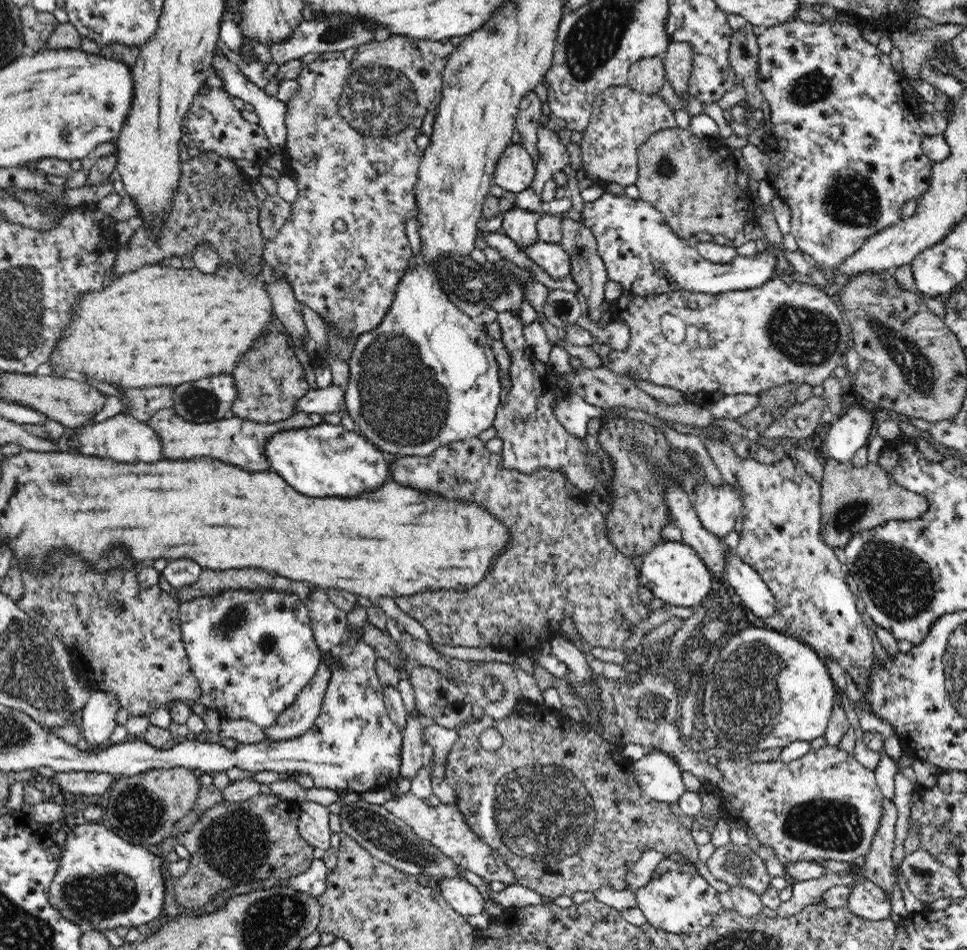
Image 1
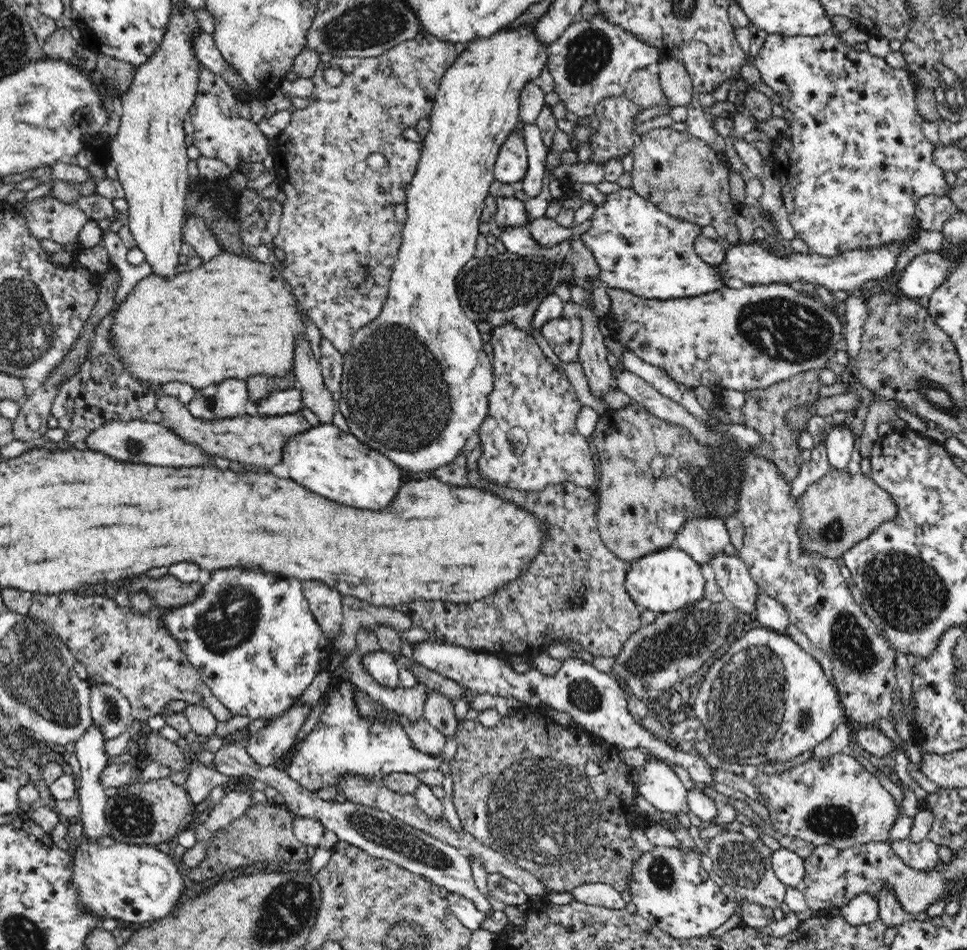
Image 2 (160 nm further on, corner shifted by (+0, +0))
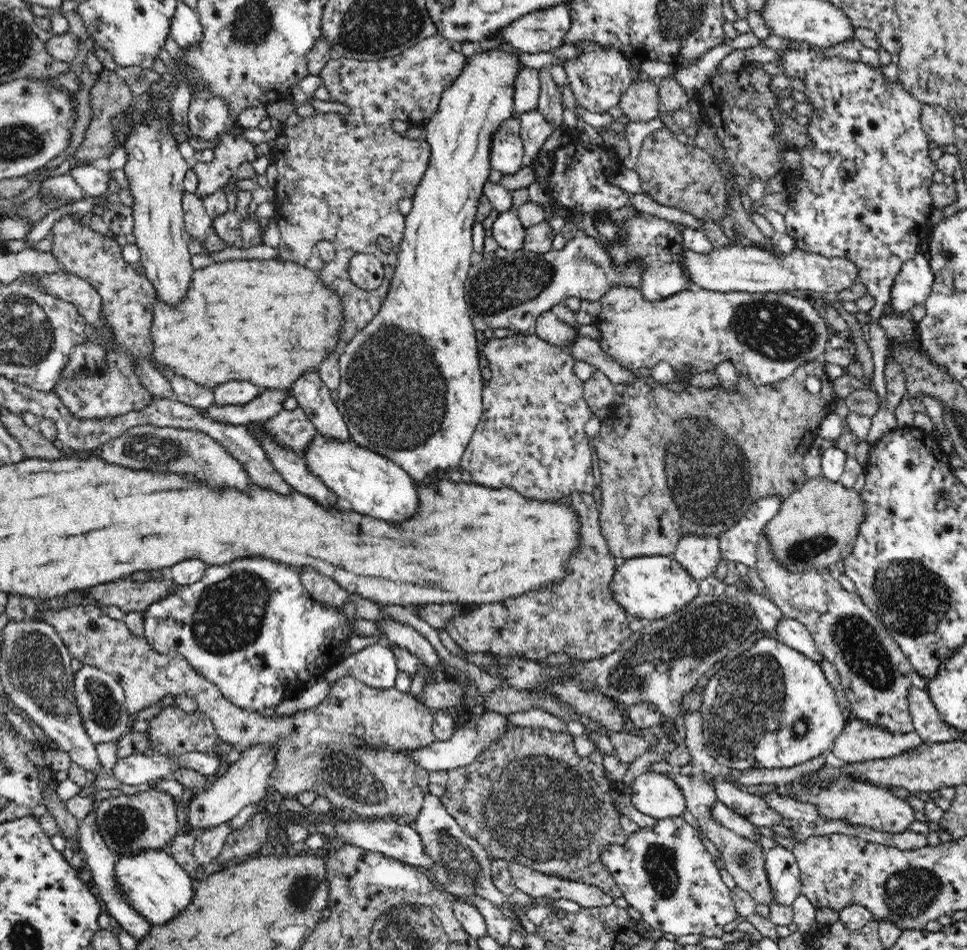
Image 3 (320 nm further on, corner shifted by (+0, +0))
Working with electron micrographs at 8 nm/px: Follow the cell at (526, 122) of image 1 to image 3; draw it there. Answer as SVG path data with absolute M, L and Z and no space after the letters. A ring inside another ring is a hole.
M520 66L514 82L514 109L518 113L535 110L539 104L540 80L534 68Z

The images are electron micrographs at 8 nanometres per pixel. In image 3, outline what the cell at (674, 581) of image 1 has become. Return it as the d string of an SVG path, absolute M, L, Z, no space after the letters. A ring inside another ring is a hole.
M640 556L617 562L616 573L611 581L611 592L612 599L624 609L624 613L649 623L670 616L693 603L693 600L700 595L698 585L699 582L694 580L684 567L675 562L672 556Z

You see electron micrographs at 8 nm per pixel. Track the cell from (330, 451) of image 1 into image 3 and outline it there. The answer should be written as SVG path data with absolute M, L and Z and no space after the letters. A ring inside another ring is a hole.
M317 433L304 453L310 470L348 509L385 522L406 522L418 514L421 505L419 483L388 457L361 447L352 440L330 441L320 433Z

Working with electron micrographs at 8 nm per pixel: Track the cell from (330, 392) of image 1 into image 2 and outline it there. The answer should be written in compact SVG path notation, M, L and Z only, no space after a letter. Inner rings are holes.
M274 388L268 392L266 398L260 398L260 402L254 402L249 409L250 415L282 416L299 412L302 404L302 393L296 389Z

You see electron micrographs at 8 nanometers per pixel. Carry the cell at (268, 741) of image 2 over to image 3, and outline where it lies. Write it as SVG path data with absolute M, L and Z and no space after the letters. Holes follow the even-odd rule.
M252 745L248 747L241 757L221 776L212 779L210 788L204 793L195 794L192 802L188 806L187 823L185 824L190 832L202 832L214 827L219 827L221 824L229 823L243 808L253 804L263 804L266 795L266 787L268 785L268 776L274 770L274 754L276 747L270 749L268 745Z

